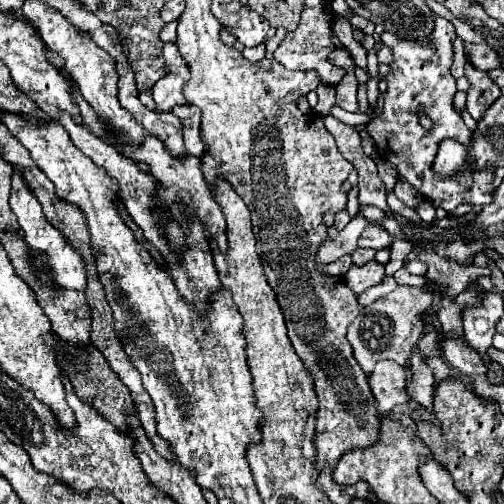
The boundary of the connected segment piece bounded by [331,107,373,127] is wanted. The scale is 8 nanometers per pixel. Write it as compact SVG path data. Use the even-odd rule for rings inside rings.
M333 107L333 113L331 113L331 115L333 115L333 117L337 117L339 121L343 121L343 123L349 123L349 125L353 125L353 127L367 124L373 119L371 115L367 115L365 113L350 113L343 111L341 107Z

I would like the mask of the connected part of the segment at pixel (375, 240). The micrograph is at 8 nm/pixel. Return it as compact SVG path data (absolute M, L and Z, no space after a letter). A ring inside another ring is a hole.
M369 225L359 241L357 241L357 247L367 247L367 249L385 249L387 245L391 245L393 239L379 227L379 225Z

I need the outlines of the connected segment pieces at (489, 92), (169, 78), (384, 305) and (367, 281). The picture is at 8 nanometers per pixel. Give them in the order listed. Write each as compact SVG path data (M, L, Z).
M465 65L465 75L471 81L471 89L467 91L467 111L475 121L481 121L483 113L501 97L501 91L485 71L473 71L473 67Z
M167 43L163 47L163 57L165 63L169 65L169 75L165 75L157 85L153 87L153 101L157 103L159 113L173 111L175 105L187 105L183 97L183 87L189 81L189 69L179 55L179 49L175 43Z
M399 285L393 293L377 299L373 305L367 305L363 313L355 317L355 321L349 325L347 331L347 341L353 347L353 355L365 375L371 375L375 369L375 363L381 359L391 359L397 361L399 365L409 365L409 359L417 347L417 341L425 333L425 325L421 321L421 313L431 307L435 299L435 293L431 293L427 287L425 289L415 289L415 287L405 287Z
M371 261L363 267L351 267L345 275L345 283L355 291L355 295L359 295L365 289L381 283L383 277L385 277L385 267L377 261Z

